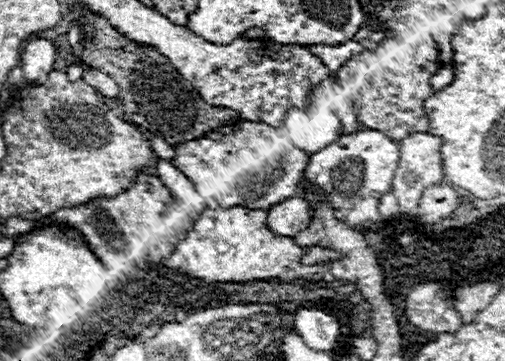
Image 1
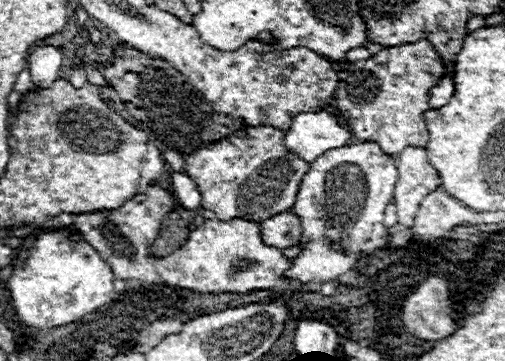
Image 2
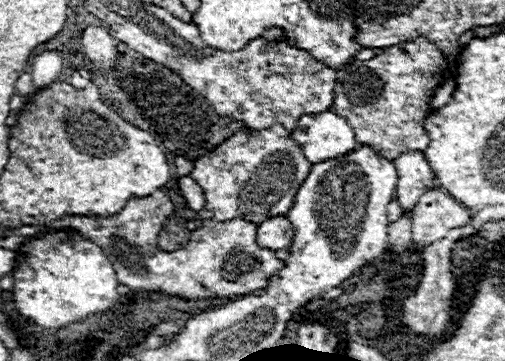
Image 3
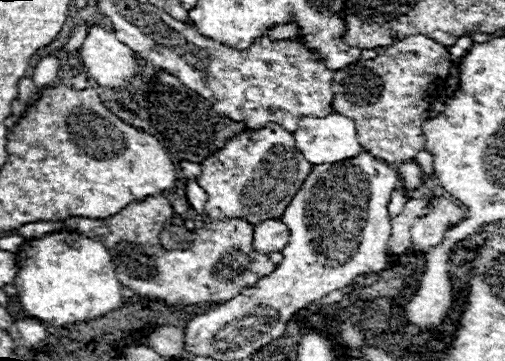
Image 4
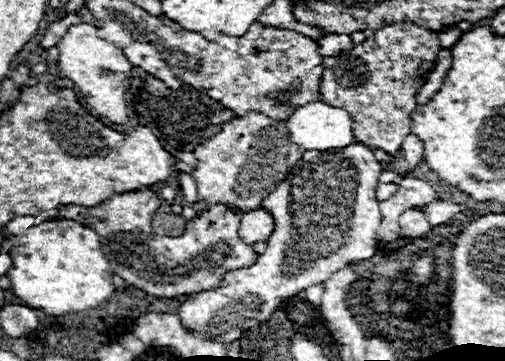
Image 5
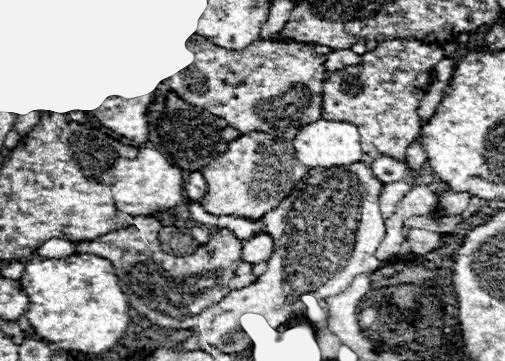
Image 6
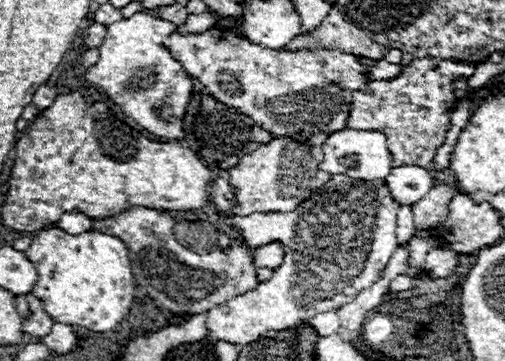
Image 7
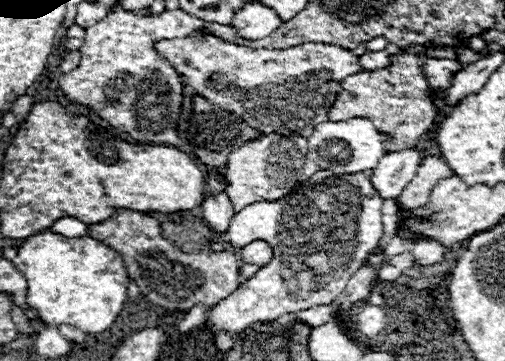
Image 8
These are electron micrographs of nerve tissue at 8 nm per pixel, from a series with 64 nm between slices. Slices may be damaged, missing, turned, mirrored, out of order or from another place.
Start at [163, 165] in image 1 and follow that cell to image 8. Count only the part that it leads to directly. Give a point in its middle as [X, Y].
[321, 235]

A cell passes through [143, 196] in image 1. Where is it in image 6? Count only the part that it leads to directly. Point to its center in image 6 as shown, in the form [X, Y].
[174, 297]

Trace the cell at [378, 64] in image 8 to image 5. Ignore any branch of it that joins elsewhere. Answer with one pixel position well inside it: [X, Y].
[330, 44]

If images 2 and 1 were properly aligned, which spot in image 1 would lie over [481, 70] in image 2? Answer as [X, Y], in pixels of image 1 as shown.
[481, 59]

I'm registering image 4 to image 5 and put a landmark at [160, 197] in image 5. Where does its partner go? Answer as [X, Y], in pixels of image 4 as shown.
[171, 210]

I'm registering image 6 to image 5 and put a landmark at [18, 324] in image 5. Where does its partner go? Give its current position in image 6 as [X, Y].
[33, 359]

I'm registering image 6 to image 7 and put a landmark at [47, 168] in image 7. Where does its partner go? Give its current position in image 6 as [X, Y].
[32, 196]

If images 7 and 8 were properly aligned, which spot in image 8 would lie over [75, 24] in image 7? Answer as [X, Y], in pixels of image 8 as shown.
[54, 28]

